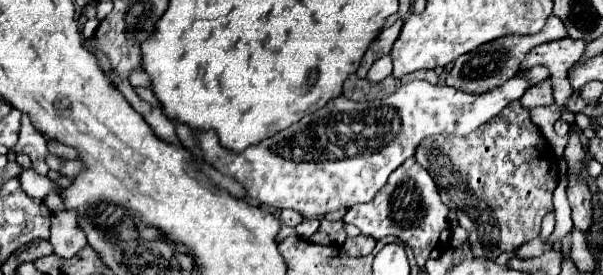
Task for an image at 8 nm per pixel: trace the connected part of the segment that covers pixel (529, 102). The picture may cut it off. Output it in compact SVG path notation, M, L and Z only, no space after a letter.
M547 77L545 81L529 87L527 93L519 101L527 109L535 109L535 107L541 107L541 105L551 105L555 101L553 99L553 83L551 83L551 77Z

